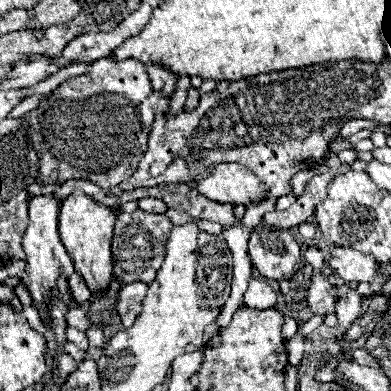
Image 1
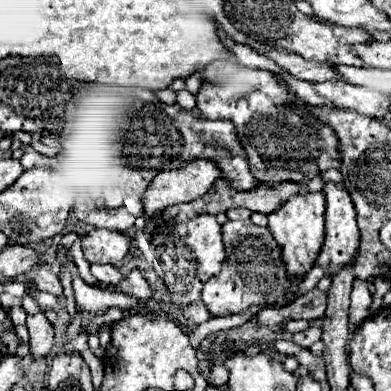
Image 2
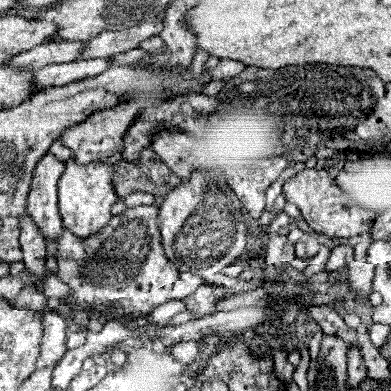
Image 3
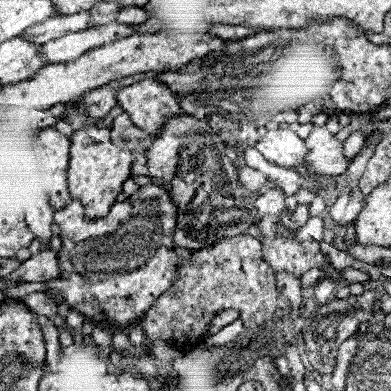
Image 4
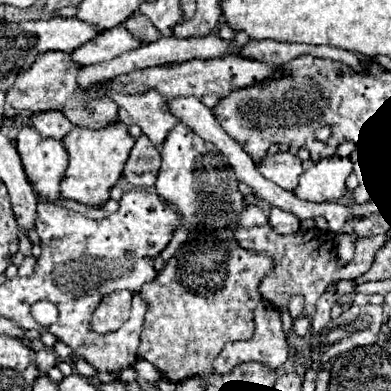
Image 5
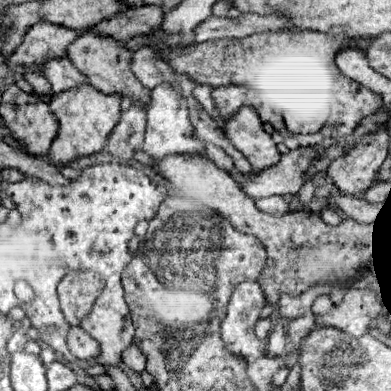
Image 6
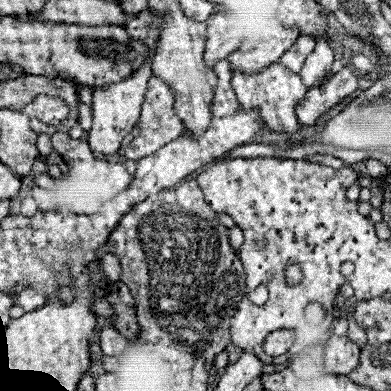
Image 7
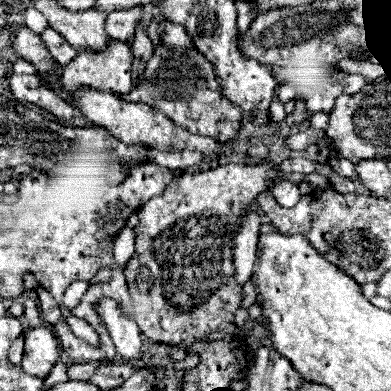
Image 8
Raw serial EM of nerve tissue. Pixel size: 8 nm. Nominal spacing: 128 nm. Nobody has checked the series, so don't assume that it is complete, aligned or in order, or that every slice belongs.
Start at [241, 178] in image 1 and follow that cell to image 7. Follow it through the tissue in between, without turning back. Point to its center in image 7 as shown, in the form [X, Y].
[263, 40]

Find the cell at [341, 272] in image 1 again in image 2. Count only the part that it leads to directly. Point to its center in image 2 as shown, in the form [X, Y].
[12, 261]

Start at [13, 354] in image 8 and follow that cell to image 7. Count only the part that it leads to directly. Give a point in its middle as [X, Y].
[355, 333]

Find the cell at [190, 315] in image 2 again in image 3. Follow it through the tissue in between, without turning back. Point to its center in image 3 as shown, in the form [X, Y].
[160, 316]

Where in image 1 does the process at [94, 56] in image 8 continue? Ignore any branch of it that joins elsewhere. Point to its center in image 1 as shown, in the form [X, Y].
[86, 229]

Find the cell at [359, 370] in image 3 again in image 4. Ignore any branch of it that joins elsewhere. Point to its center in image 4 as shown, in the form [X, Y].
[349, 349]

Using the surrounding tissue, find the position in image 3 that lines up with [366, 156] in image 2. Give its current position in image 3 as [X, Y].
[17, 145]

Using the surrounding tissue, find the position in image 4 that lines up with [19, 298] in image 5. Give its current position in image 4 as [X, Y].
[30, 281]

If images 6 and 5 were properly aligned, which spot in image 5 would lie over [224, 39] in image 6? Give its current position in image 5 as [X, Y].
[233, 52]

